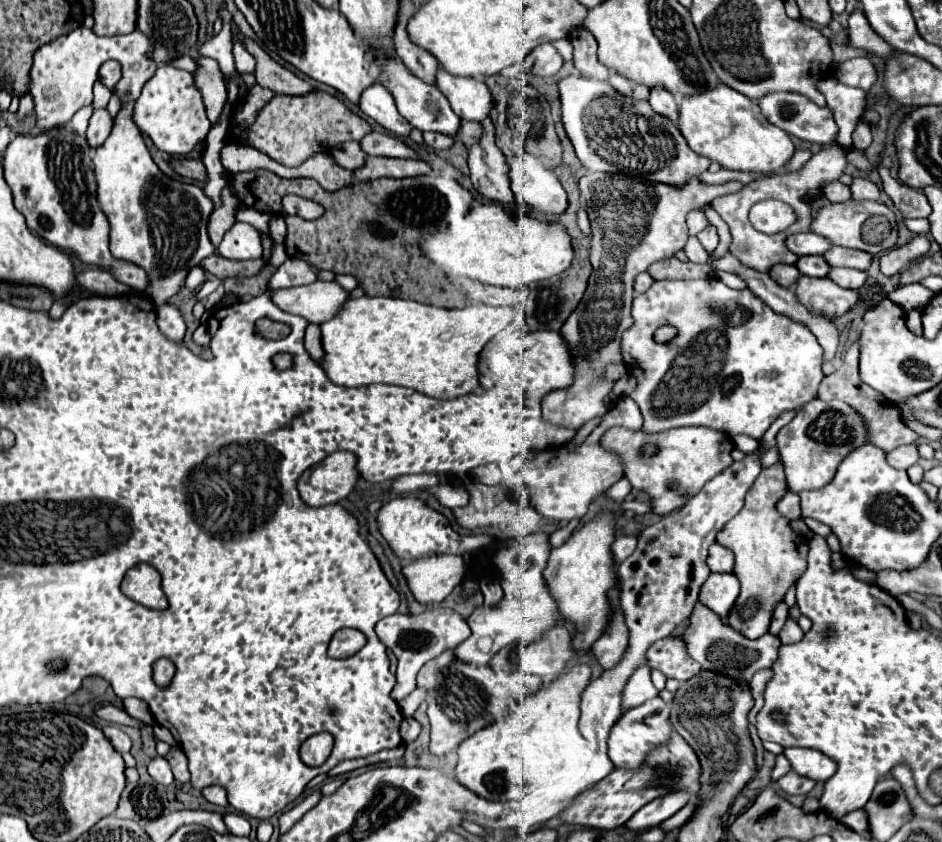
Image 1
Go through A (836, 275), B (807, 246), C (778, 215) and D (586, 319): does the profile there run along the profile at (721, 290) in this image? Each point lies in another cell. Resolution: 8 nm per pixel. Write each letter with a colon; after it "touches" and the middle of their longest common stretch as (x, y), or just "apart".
A: apart
B: apart
C: apart
D: touches (626, 329)

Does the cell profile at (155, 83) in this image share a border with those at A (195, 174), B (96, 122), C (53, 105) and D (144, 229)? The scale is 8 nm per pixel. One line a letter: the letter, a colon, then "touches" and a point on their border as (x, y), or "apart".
A: touches (178, 156)
B: apart
C: touches (145, 83)
D: touches (134, 122)

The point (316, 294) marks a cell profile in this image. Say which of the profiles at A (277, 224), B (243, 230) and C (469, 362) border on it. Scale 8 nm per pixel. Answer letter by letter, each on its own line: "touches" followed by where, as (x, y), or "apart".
A: apart
B: apart
C: touches (335, 313)

